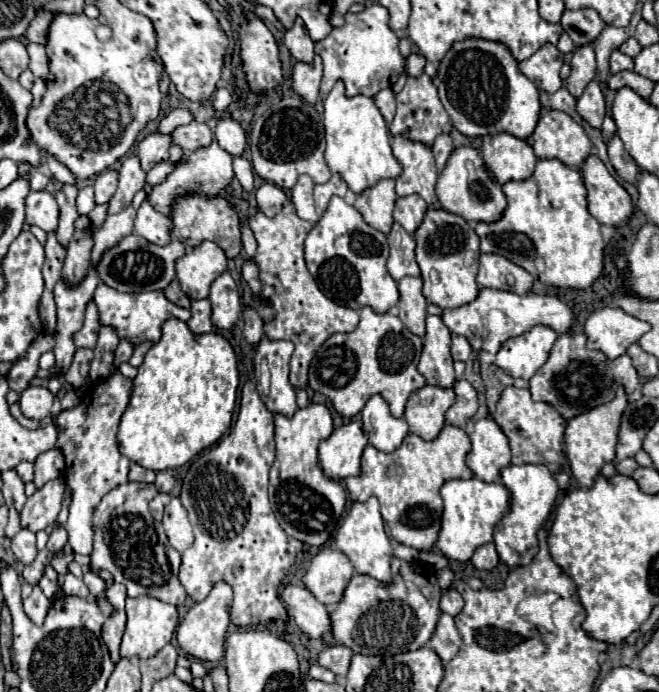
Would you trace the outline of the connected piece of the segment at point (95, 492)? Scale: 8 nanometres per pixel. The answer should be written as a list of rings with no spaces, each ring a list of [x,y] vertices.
[[[114,373],[106,381],[94,385],[78,407],[62,411],[62,415],[58,417],[58,425],[62,427],[62,431],[58,435],[56,447],[64,453],[66,459],[64,477],[72,489],[72,503],[66,521],[66,531],[68,531],[68,545],[72,547],[74,553],[80,555],[92,553],[94,509],[108,491],[128,483],[130,459],[118,451],[116,431],[120,417],[130,403],[130,395],[132,395],[132,381],[122,377],[120,373]]]

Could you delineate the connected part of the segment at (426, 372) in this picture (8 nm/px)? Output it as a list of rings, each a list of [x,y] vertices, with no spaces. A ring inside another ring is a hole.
[[[438,315],[426,317],[426,329],[428,333],[422,337],[424,349],[420,355],[418,369],[428,385],[452,387],[456,379],[450,355],[450,331]]]

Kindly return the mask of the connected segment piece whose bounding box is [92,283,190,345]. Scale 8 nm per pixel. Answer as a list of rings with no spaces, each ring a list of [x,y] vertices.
[[[100,283],[94,291],[92,301],[96,301],[100,325],[112,327],[120,339],[128,339],[132,345],[142,345],[146,341],[158,341],[160,339],[160,327],[166,319],[178,317],[182,321],[188,321],[190,311],[182,309],[178,305],[172,305],[164,297],[162,291],[144,291],[144,293],[120,293],[104,283]]]

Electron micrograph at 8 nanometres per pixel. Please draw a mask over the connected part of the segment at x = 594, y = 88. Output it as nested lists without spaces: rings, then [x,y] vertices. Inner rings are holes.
[[[596,81],[588,83],[588,87],[584,89],[582,97],[578,99],[578,115],[590,123],[594,129],[600,129],[602,127],[602,121],[606,117],[606,103],[604,103],[604,95],[602,95],[602,89]]]

